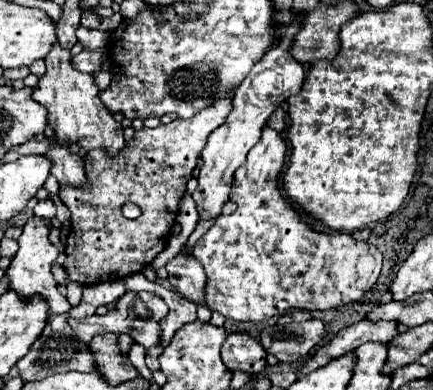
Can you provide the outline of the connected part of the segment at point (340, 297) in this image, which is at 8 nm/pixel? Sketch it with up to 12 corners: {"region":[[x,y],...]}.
{"region":[[270,127],[238,209],[196,241],[210,311],[264,321],[356,303],[382,253],[316,233],[278,191]]}

